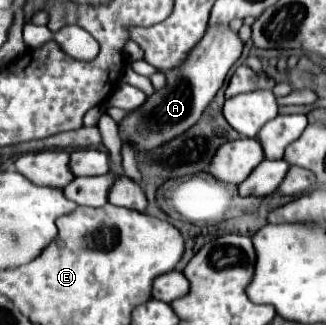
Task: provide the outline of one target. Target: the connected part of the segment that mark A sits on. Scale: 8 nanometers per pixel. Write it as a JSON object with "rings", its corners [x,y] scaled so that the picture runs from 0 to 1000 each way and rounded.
{"rings":[[[644,74],[626,117],[589,148],[577,191],[552,203],[534,234],[509,234],[509,271],[479,277],[423,338],[399,345],[368,375],[368,418],[399,431],[429,462],[460,462],[571,406],[613,369],[620,338],[650,314],[656,289],[687,258],[699,215],[736,178],[742,148],[748,135],[736,111],[712,98],[699,74]]]}

